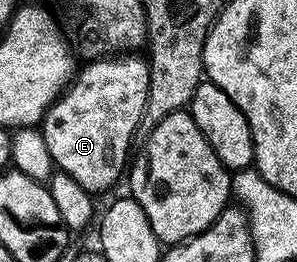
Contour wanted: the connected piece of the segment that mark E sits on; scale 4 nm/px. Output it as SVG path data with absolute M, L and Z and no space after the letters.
M120 53L115 57L100 57L104 59L96 59L85 67L83 64L77 70L72 82L65 87L63 95L44 114L42 132L53 164L59 170L70 173L70 177L74 177L74 181L78 181L78 185L82 185L82 189L87 191L93 193L108 191L119 179L121 182L125 174L126 164L133 150L132 134L140 127L140 118L144 115L146 97L150 89L148 60L141 56L139 59L136 55L139 54Z

